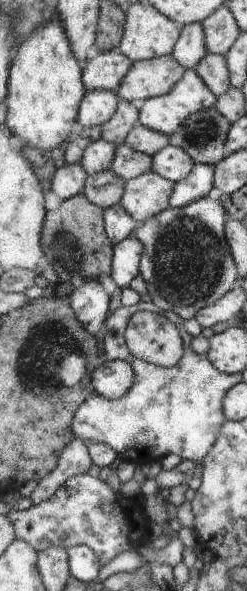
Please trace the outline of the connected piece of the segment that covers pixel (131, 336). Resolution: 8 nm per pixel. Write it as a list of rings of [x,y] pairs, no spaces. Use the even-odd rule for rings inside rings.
[[[140,311],[130,319],[127,343],[136,357],[166,368],[178,366],[189,347],[179,326],[156,311]]]

